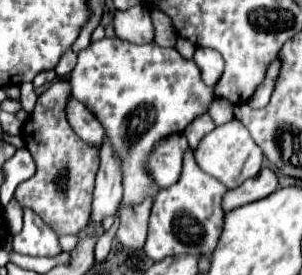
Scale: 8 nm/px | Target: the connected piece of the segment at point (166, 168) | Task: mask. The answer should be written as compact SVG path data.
M182 133L170 135L160 143L156 143L148 167L152 177L162 189L178 183L178 177L182 175L182 157L186 149L188 149L188 141Z

